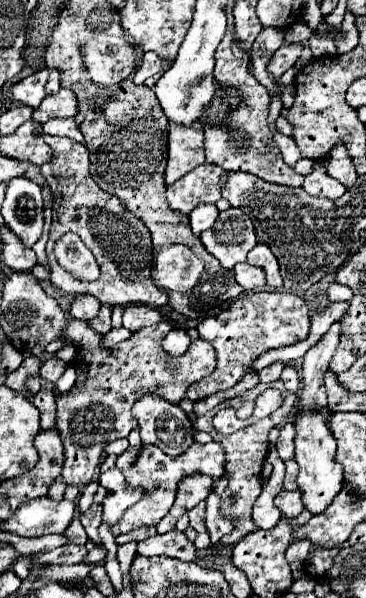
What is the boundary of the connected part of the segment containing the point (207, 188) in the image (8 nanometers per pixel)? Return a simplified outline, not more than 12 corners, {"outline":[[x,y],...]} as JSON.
{"outline":[[202,163],[166,189],[170,209],[216,203],[228,171]]}

